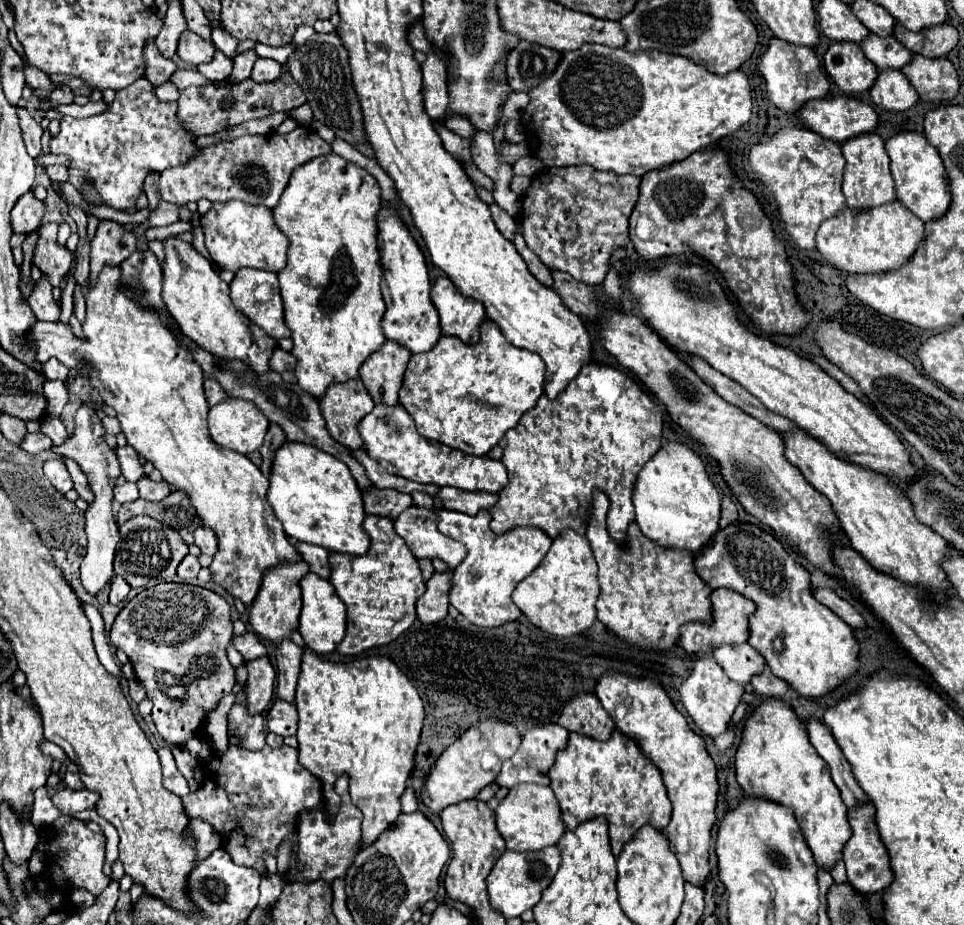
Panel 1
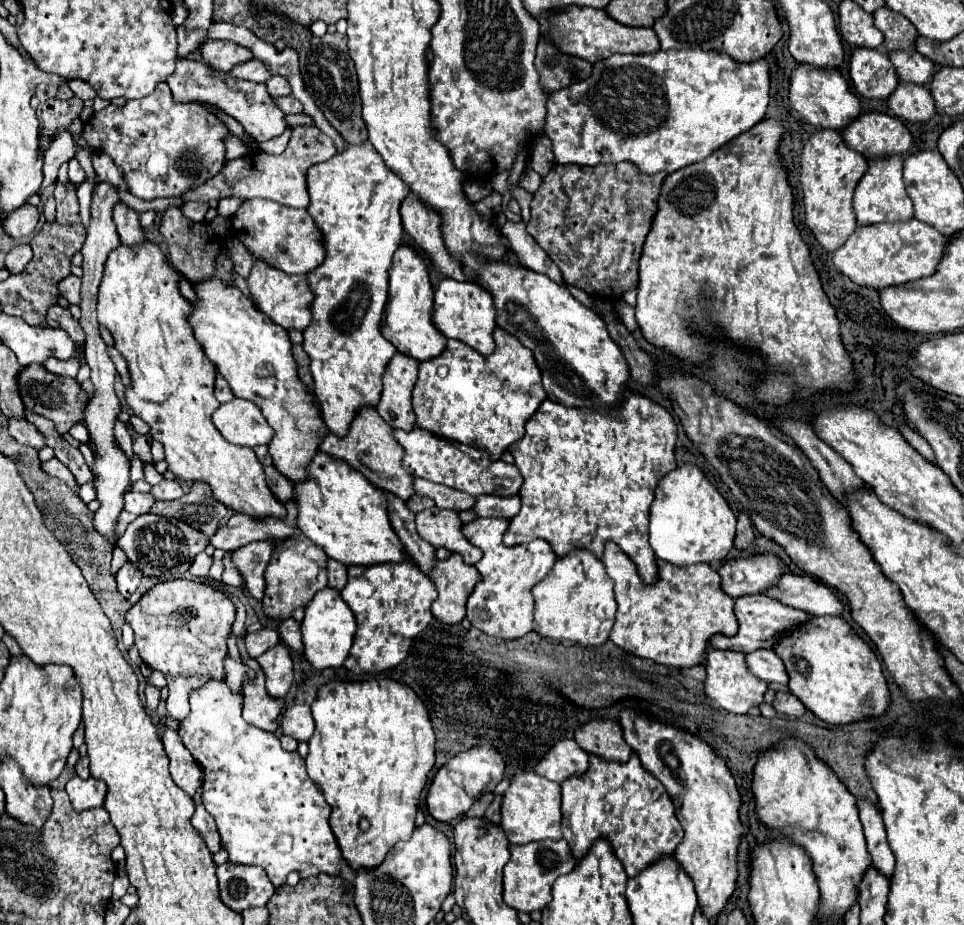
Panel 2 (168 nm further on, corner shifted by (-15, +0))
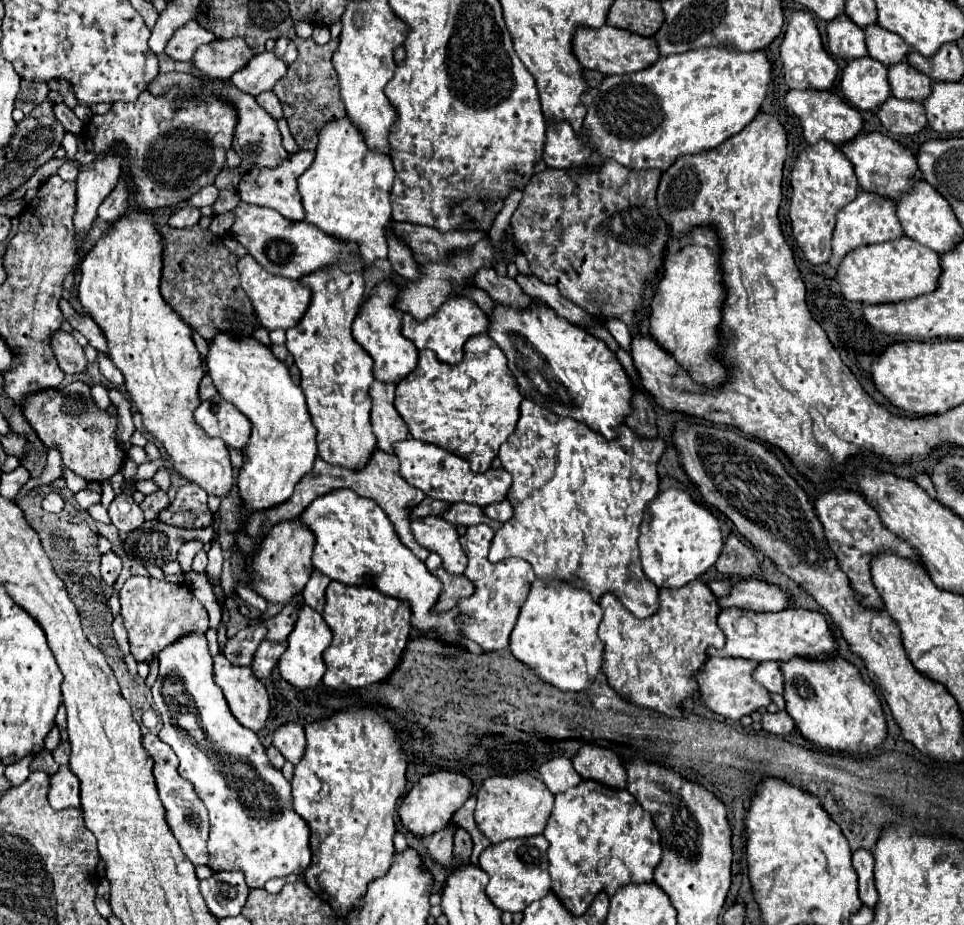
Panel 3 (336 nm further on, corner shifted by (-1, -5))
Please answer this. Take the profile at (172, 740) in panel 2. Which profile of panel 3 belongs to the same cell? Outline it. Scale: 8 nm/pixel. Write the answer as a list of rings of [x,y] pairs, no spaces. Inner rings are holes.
[[[146,734],[142,738],[146,750],[154,758],[154,778],[160,790],[160,800],[166,808],[166,822],[170,830],[174,832],[176,840],[180,842],[180,848],[184,854],[194,862],[194,864],[208,864],[208,852],[206,852],[206,840],[208,840],[208,818],[206,818],[206,808],[202,802],[198,802],[198,796],[194,794],[194,788],[190,786],[188,780],[184,780],[178,774],[178,758],[174,750],[156,738],[156,734]]]

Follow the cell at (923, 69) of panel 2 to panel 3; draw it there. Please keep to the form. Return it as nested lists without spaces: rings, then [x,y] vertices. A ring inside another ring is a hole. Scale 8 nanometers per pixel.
[[[898,62],[894,66],[888,66],[888,82],[896,98],[906,98],[916,102],[922,102],[922,98],[930,94],[932,86],[932,80],[926,74],[912,68],[908,62]]]

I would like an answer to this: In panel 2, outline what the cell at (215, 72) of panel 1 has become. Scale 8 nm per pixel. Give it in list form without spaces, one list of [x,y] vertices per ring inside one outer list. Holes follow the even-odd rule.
[[[252,59],[252,61],[244,63],[244,65],[236,65],[232,69],[232,75],[240,77],[240,79],[254,81],[254,83],[264,83],[264,81],[268,81],[268,77],[272,77],[272,71],[268,69],[268,65],[264,61]]]

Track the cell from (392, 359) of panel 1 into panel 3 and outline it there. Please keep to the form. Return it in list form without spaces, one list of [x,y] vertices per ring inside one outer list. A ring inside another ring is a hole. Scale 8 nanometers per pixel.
[[[374,380],[370,386],[372,432],[378,440],[378,448],[382,448],[384,452],[394,452],[392,444],[408,436],[406,424],[402,422],[400,414],[394,410],[394,390],[396,390],[394,382]]]

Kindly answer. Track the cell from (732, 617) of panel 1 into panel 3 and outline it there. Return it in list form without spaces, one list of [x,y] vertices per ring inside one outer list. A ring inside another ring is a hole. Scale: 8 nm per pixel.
[[[728,608],[718,614],[718,626],[726,634],[726,646],[720,650],[708,648],[708,656],[748,658],[754,662],[782,662],[794,656],[824,658],[836,652],[836,642],[832,638],[826,618],[820,612],[804,608],[786,608],[782,612],[752,612],[744,608]]]

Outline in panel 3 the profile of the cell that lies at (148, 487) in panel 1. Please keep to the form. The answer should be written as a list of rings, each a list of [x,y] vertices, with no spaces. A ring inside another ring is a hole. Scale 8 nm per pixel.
[[[156,490],[154,494],[148,494],[148,496],[144,498],[144,502],[140,504],[140,508],[144,510],[144,516],[146,516],[148,520],[154,520],[154,518],[158,516],[158,512],[164,510],[168,504],[170,504],[170,502],[168,502],[166,492]]]

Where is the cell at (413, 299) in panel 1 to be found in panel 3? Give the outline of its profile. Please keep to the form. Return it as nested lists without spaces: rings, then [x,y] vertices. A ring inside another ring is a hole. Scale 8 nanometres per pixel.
[[[382,280],[376,286],[376,292],[372,292],[368,302],[360,308],[352,324],[352,336],[374,358],[374,374],[382,382],[400,382],[418,364],[418,348],[414,346],[414,342],[404,338],[402,334],[404,312],[394,306],[394,302],[398,300],[398,294],[400,294],[400,286],[396,282]]]

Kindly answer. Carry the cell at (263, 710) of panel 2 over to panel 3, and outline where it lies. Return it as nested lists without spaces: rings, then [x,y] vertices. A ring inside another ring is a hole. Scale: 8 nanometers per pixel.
[[[216,654],[214,674],[234,718],[244,728],[258,732],[268,720],[270,700],[264,684],[258,682],[258,678],[254,678],[252,668],[234,666],[222,654]]]

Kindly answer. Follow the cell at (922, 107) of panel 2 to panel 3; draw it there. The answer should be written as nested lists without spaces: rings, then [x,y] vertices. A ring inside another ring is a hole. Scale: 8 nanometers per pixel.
[[[890,96],[878,110],[882,126],[894,134],[916,134],[926,126],[926,114],[920,102],[898,100]]]

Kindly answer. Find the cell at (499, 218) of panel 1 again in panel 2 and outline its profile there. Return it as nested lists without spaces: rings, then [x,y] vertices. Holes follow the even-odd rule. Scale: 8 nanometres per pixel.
[[[508,221],[502,227],[502,233],[510,241],[510,245],[512,245],[512,249],[514,249],[514,253],[516,253],[516,257],[518,257],[522,267],[532,269],[534,273],[544,273],[554,283],[564,285],[564,279],[562,279],[562,273],[560,273],[558,265],[552,263],[550,257],[544,253],[544,249],[540,249],[536,245],[536,241],[528,235],[526,225],[522,221],[518,221],[518,223],[510,223]]]

